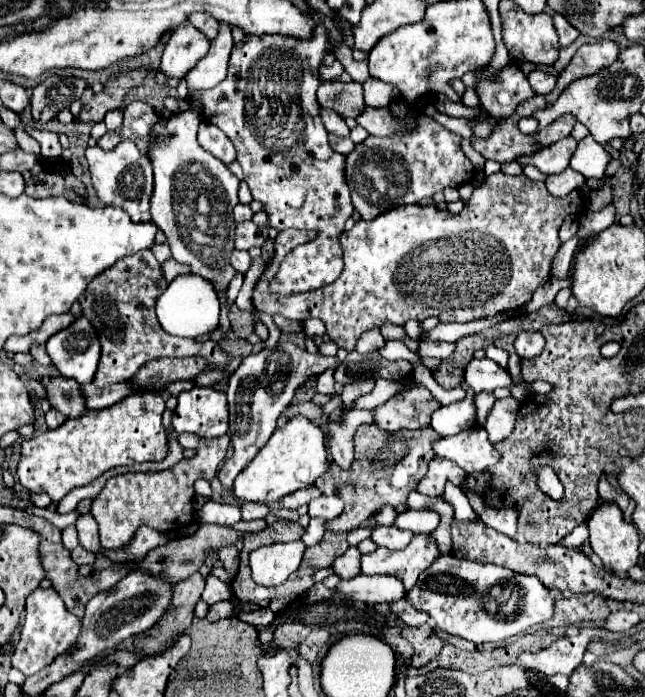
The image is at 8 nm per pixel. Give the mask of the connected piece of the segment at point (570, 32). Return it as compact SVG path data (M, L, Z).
M554 14L554 24L556 24L556 32L560 36L560 46L562 48L572 44L580 36L580 32L574 26L570 26L570 22L566 18L562 18L560 14Z

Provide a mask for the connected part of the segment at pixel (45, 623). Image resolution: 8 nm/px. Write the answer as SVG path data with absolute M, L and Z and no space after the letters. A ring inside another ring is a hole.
M36 588L26 598L26 618L24 618L20 642L12 656L12 666L18 668L24 676L32 676L40 672L58 654L62 654L76 642L80 628L82 628L80 620L74 614L68 614L68 610L64 608L64 602L58 598L58 594L52 588L46 588L46 590Z

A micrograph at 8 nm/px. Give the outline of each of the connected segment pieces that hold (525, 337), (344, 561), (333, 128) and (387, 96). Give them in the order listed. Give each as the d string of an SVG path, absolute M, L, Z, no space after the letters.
M532 332L532 334L520 334L520 338L516 338L516 352L522 358L534 358L544 350L544 336L540 332Z
M350 546L344 555L338 557L332 564L332 568L338 576L349 580L361 573L361 554L356 546Z
M320 110L322 114L322 122L324 122L324 128L328 130L328 134L334 134L338 138L348 138L350 136L350 128L346 126L344 120L338 118L338 114L332 114L332 110Z
M368 78L362 86L364 86L364 100L366 100L367 107L388 106L390 102L398 100L398 96L400 96L392 84L386 84L376 78Z

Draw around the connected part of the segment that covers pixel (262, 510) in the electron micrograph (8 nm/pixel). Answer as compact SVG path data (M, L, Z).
M246 502L240 506L240 512L242 512L242 520L254 520L254 518L264 518L266 514L270 514L270 508L268 506L256 506L254 502Z

